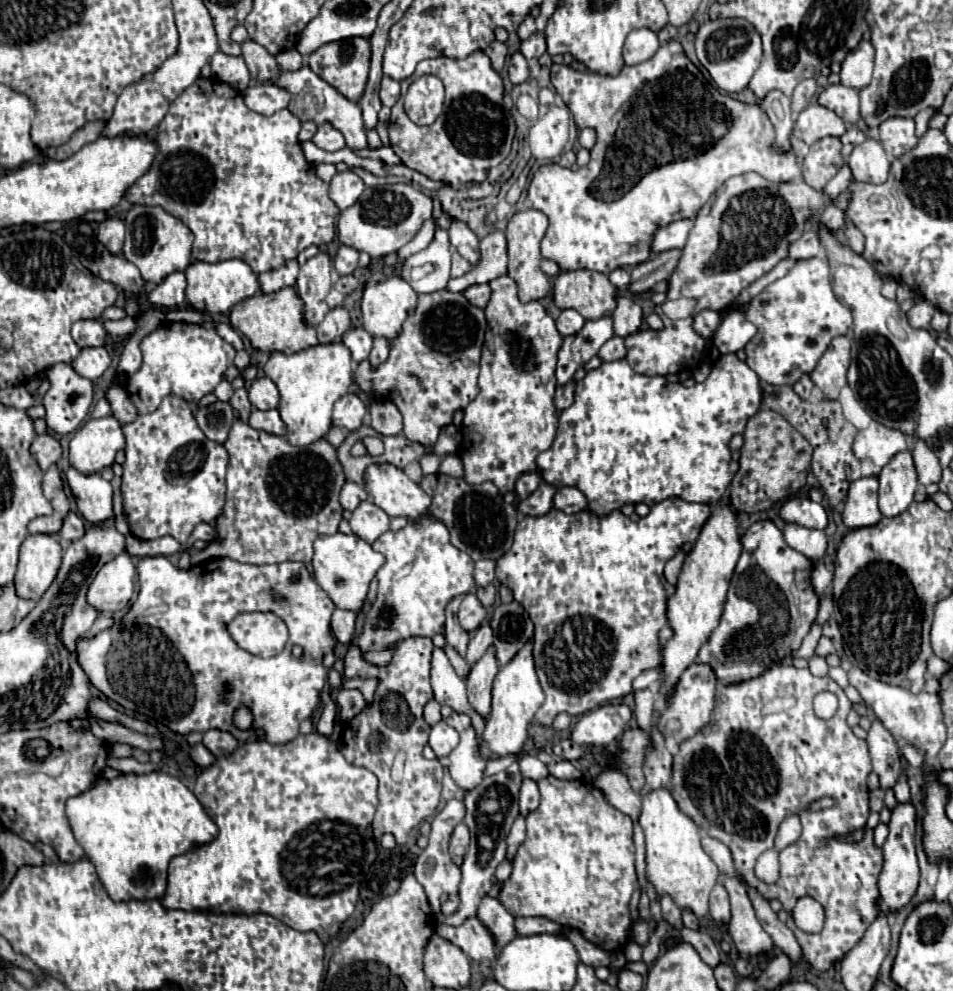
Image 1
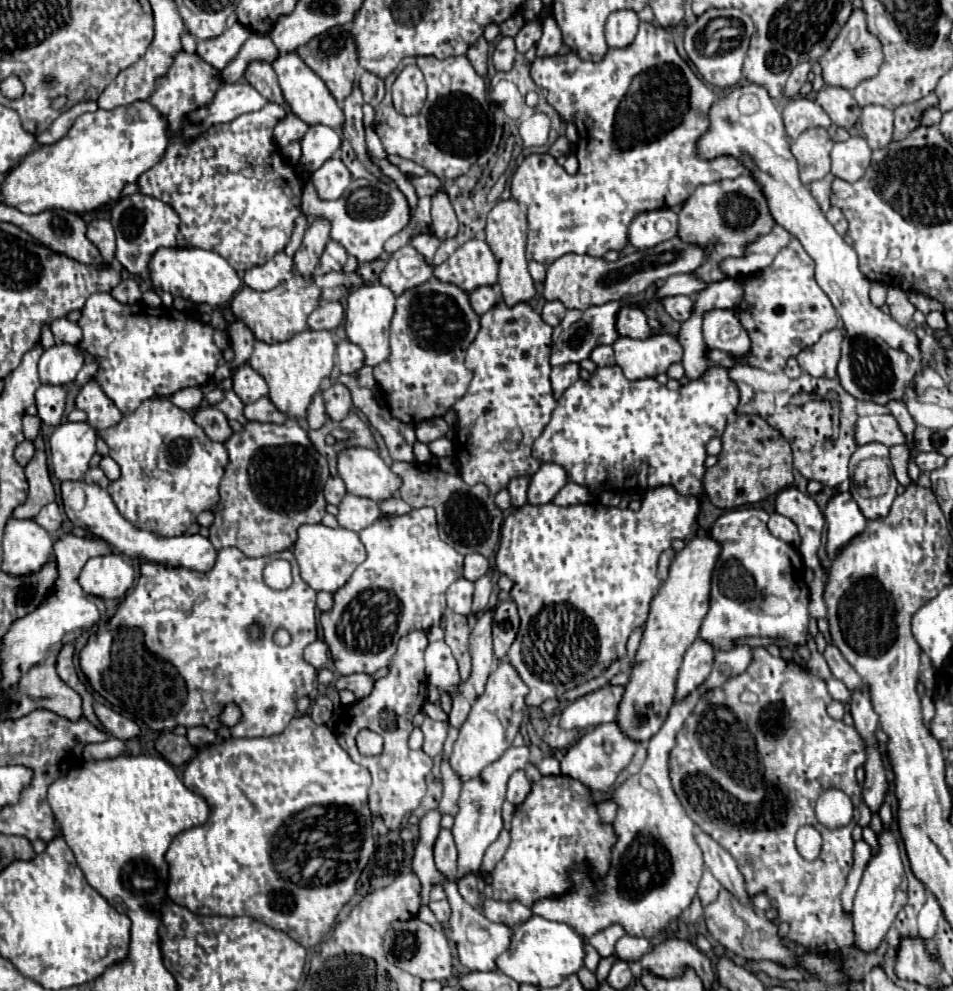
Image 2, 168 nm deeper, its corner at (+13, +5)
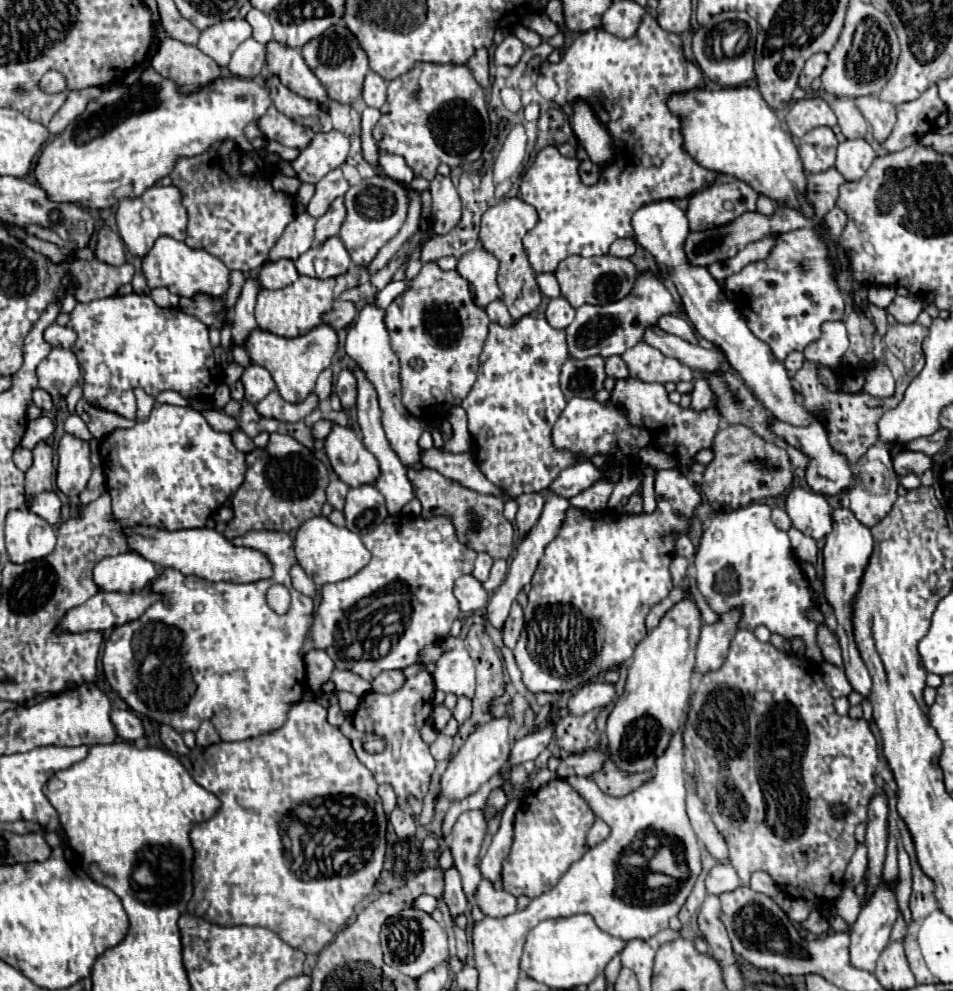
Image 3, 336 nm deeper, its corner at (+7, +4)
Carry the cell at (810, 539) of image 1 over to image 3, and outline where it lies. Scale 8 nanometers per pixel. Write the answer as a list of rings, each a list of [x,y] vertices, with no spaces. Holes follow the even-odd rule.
[[[774,508],[774,510],[772,510],[772,522],[774,522],[780,530],[784,530],[784,532],[788,532],[788,530],[792,528],[792,520],[788,518],[786,510],[782,510],[782,508]]]

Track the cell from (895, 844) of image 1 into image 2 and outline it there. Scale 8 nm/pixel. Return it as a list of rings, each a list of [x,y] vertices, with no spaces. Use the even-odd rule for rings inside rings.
[[[882,831],[878,841],[880,841],[880,851],[878,851],[878,855],[874,855],[870,859],[868,867],[864,869],[864,877],[862,877],[860,887],[856,891],[854,909],[852,909],[854,947],[864,951],[864,953],[872,953],[880,947],[880,943],[884,941],[892,921],[896,919],[898,911],[906,905],[906,897],[908,897],[906,895],[908,881],[906,881],[906,873],[904,873],[904,867],[902,867],[902,859],[900,859],[896,839],[892,837],[890,831]]]

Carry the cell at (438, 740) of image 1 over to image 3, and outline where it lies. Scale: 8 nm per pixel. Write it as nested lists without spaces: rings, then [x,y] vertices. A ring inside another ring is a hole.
[[[438,734],[438,738],[430,744],[430,752],[436,760],[446,760],[450,756],[452,750],[452,736],[446,734]]]

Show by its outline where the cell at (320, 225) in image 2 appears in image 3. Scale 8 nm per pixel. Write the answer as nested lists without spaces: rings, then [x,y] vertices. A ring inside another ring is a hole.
[[[338,198],[336,202],[332,202],[332,206],[328,208],[328,212],[316,220],[314,246],[326,242],[332,236],[338,236],[344,218],[346,218],[346,210],[344,210],[344,204],[342,204],[342,198]]]

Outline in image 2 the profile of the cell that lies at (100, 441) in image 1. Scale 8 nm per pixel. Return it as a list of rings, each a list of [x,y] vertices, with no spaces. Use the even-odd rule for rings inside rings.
[[[62,423],[50,437],[52,469],[60,481],[82,481],[96,453],[96,431],[88,423]]]

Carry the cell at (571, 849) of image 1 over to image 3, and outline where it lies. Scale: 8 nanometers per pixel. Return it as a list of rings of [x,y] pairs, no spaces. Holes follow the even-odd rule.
[[[550,780],[540,790],[528,794],[516,812],[514,844],[502,868],[504,890],[516,898],[536,898],[556,886],[568,866],[586,854],[586,836],[594,820],[596,816],[586,800],[566,780]]]

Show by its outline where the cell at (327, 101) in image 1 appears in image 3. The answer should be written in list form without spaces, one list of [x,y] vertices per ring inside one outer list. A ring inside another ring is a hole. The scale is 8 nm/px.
[[[268,42],[268,70],[270,74],[276,74],[284,86],[288,86],[294,94],[318,100],[318,104],[326,110],[330,104],[330,96],[322,82],[314,76],[314,72],[308,68],[308,64],[302,58],[302,52],[298,48],[280,46],[278,42]]]

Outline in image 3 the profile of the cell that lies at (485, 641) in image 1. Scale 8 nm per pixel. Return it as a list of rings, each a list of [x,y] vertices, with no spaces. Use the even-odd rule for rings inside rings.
[[[494,560],[494,566],[492,566],[492,570],[490,570],[490,578],[482,584],[484,590],[486,590],[486,592],[496,590],[496,588],[504,582],[506,570],[508,570],[508,562],[506,562],[506,560]]]

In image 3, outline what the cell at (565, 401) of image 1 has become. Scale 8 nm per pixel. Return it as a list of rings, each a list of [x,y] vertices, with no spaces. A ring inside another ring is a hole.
[[[568,358],[562,366],[560,386],[566,400],[580,396],[592,398],[604,384],[604,358]]]

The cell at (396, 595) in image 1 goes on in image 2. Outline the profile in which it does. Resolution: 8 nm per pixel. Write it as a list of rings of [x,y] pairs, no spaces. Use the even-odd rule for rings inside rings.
[[[430,507],[412,509],[402,517],[380,517],[374,521],[374,525],[360,531],[360,541],[366,547],[366,561],[358,565],[350,581],[332,595],[332,609],[320,615],[324,643],[330,647],[334,667],[340,671],[340,675],[374,673],[382,667],[388,667],[398,639],[402,639],[406,633],[428,631],[430,627],[440,625],[446,611],[446,589],[462,577],[464,555],[438,537],[436,513]]]

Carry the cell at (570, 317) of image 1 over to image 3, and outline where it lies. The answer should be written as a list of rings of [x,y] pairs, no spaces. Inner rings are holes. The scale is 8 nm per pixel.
[[[552,298],[546,308],[546,320],[554,328],[566,328],[574,318],[574,308],[568,304],[566,298]]]

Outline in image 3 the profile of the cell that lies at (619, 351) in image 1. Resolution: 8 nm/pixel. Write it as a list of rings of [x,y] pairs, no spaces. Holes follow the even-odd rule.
[[[612,356],[606,360],[606,374],[614,380],[618,378],[628,378],[628,368],[620,356]]]

